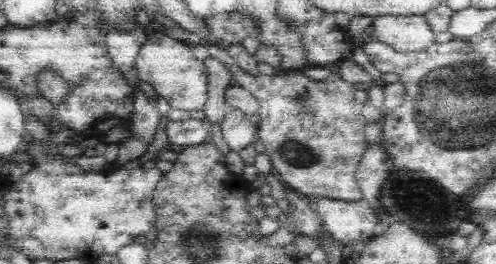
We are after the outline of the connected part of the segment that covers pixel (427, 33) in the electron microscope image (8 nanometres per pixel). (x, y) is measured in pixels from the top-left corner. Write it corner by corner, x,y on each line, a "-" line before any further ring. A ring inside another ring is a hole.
377,16
371,24
374,38
396,49
409,53
427,49
435,40
431,26
424,16

